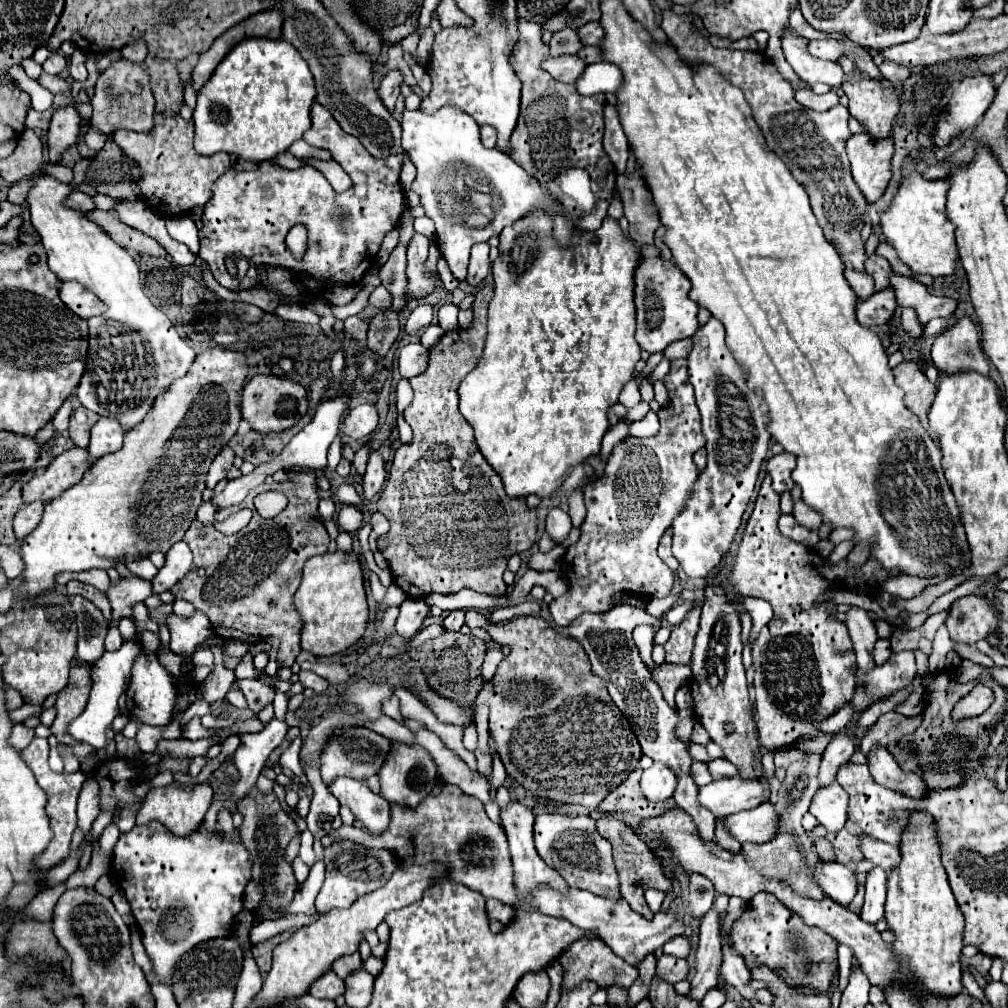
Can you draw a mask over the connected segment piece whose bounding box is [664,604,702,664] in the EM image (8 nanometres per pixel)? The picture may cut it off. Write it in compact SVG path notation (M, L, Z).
M694 604L694 608L684 616L684 620L672 628L670 640L664 644L668 664L688 664L690 662L694 636L698 632L698 622L700 622L700 612L702 612L702 606Z

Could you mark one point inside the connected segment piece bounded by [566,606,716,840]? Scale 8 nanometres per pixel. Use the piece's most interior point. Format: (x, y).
(607, 638)

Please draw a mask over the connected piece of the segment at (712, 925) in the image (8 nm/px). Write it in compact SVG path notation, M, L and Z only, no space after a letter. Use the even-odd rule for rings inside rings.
M708 910L700 920L700 944L696 950L696 974L692 978L690 998L698 1002L704 998L708 990L718 986L718 968L722 966L720 958L720 918L716 918L716 910Z

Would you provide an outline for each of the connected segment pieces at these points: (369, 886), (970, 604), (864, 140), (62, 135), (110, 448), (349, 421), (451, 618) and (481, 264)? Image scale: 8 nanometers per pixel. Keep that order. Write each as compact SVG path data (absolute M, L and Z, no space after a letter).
M340 840L324 848L322 862L326 864L326 880L316 896L316 910L320 914L326 914L332 908L352 906L352 902L356 902L362 894L370 894L370 890L378 890L380 886L384 886L388 882L388 876L392 876L398 868L396 858L388 850L366 848L352 840Z
M970 594L952 604L946 626L954 642L972 644L994 632L998 626L998 614L986 598Z
M860 132L848 138L846 150L856 184L868 202L876 202L884 194L892 176L890 162L894 154L894 140L880 138L880 142L872 142L868 134Z
M62 106L54 112L50 130L48 130L48 150L50 150L50 162L62 160L64 150L76 144L80 134L80 114L74 106Z
M100 418L94 426L92 426L92 438L90 438L90 446L88 452L94 458L100 458L104 454L116 452L122 448L124 442L124 428L110 418Z
M358 404L346 414L346 418L340 426L340 432L350 438L364 438L364 436L370 436L376 426L378 426L376 406L374 404Z
M454 610L444 618L444 628L452 630L452 632L460 632L460 628L464 626L464 612L462 610Z
M486 242L476 244L472 248L472 256L470 256L470 266L468 266L468 284L472 286L480 286L484 282L484 278L490 272L490 260L488 260L488 252L490 246Z

